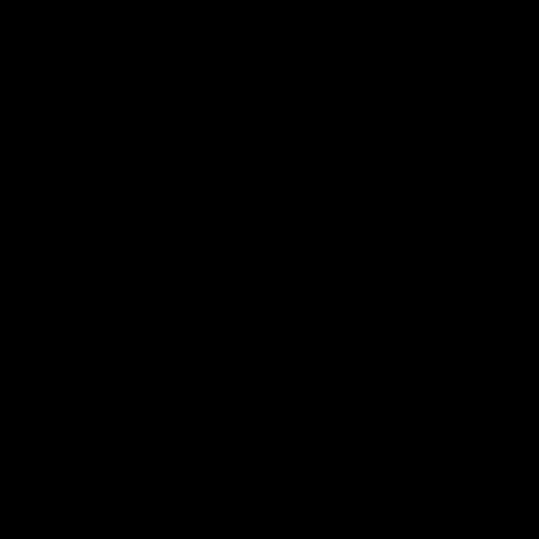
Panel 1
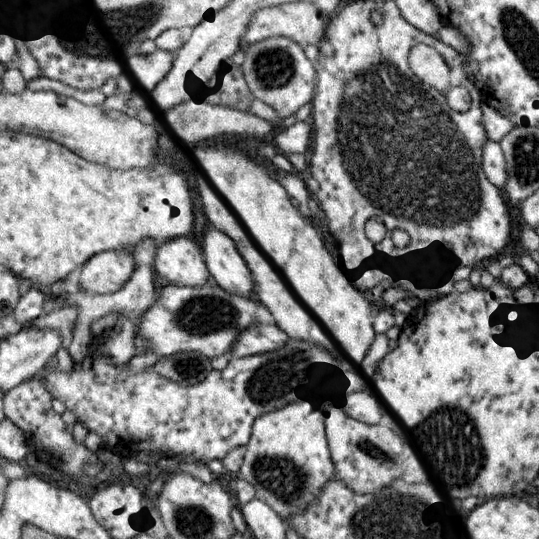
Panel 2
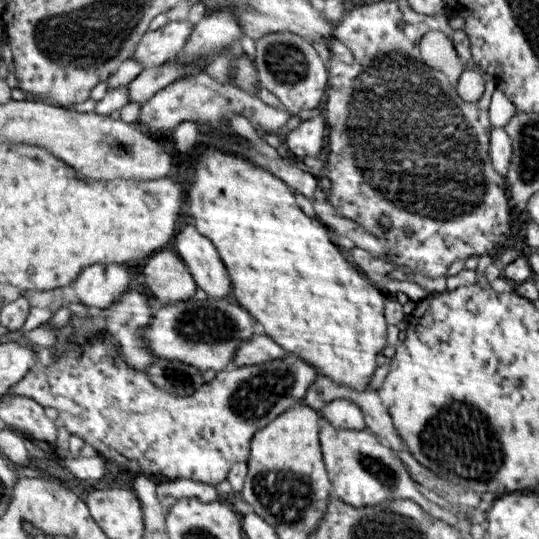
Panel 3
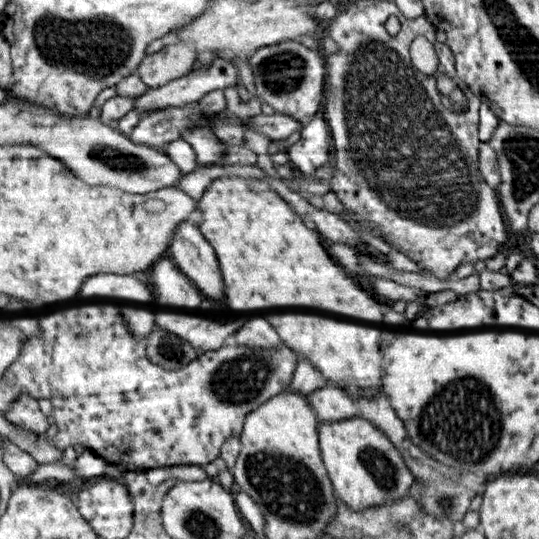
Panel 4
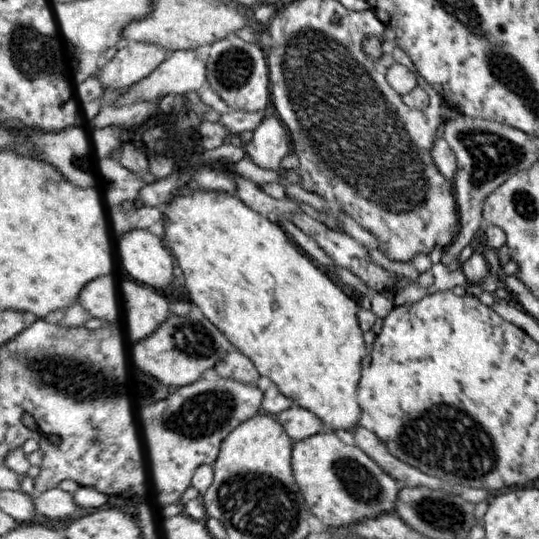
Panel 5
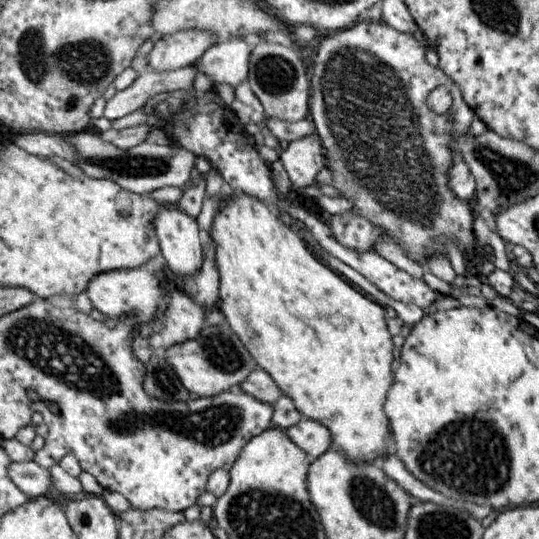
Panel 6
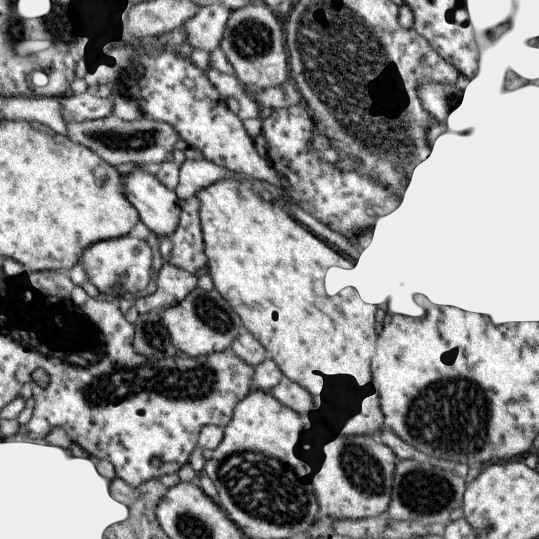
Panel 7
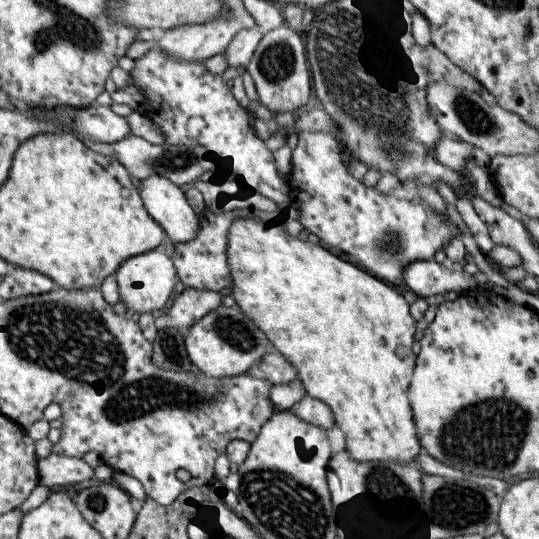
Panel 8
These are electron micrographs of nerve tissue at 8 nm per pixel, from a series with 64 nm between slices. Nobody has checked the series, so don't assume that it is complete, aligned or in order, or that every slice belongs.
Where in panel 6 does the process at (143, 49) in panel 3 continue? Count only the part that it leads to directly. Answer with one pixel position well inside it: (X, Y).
(175, 51)

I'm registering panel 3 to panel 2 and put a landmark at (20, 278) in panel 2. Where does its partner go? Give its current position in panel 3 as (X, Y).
(7, 290)

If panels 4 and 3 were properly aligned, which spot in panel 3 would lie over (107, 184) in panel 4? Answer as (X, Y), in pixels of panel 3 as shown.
(111, 177)

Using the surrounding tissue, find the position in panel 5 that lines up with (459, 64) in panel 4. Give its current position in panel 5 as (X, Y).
(418, 60)

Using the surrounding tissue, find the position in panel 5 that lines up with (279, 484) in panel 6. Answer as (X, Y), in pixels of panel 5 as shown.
(266, 468)

